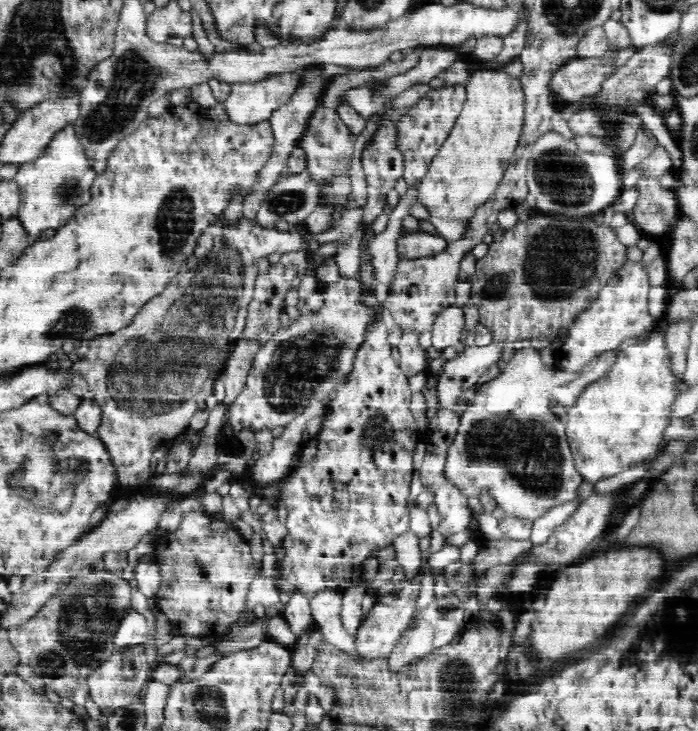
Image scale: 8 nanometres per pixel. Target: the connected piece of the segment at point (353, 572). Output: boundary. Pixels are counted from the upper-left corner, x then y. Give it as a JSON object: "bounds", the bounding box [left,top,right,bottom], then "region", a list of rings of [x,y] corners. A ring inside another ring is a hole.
{"bounds":[280,318,420,596],"region":[[[381,318],[380,323],[370,328],[368,342],[359,348],[354,370],[328,399],[330,409],[316,437],[318,454],[310,464],[299,465],[282,490],[283,501],[290,506],[291,518],[288,524],[290,536],[281,546],[286,550],[286,557],[281,560],[280,568],[288,582],[309,596],[324,588],[343,591],[358,585],[362,562],[370,556],[370,552],[375,548],[385,548],[400,533],[409,531],[409,510],[405,504],[414,474],[412,452],[420,442],[420,433],[418,422],[410,410],[412,390],[408,385],[408,376],[399,365],[394,364],[391,348],[386,325]]]}

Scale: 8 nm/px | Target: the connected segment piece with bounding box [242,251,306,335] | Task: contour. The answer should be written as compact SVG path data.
M290 252L280 257L280 260L272 265L266 274L259 273L255 280L254 300L248 308L249 318L247 320L247 328L244 329L242 335L256 335L261 334L260 330L266 330L264 325L268 325L268 330L276 332L280 327L278 320L282 313L282 305L284 302L284 295L290 289L297 289L299 280L302 278L306 263L305 252Z

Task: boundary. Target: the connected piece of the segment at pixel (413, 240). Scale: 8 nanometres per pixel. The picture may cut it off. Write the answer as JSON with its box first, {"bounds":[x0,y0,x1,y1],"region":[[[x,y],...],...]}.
{"bounds":[398,231,450,259],"region":[[[420,231],[398,238],[398,250],[407,259],[438,256],[448,250],[448,244],[450,241],[436,232],[430,234]]]}

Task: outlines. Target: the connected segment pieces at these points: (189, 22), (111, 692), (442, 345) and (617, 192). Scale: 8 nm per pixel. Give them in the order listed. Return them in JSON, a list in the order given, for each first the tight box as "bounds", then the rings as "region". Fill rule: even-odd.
[{"bounds":[146,1,194,43],"region":[[[170,1],[164,10],[157,8],[147,18],[146,37],[153,42],[164,43],[164,37],[176,34],[181,38],[193,37],[194,20],[191,12],[183,12],[178,4]]]},{"bounds":[88,646,149,714],"region":[[[142,646],[120,648],[113,653],[99,668],[88,676],[89,696],[98,705],[101,714],[110,714],[117,708],[124,708],[138,702],[144,688],[149,668]]]},{"bounds":[432,304,466,349],"region":[[[460,304],[450,305],[438,318],[434,330],[432,330],[433,346],[437,349],[445,349],[460,342],[462,334],[466,330],[466,316]]]},{"bounds":[527,130,625,218],"region":[[[550,130],[532,147],[527,184],[530,194],[536,198],[536,207],[546,214],[573,218],[594,216],[620,200],[625,188],[625,169],[618,158],[583,152],[574,140],[566,140]]]}]

